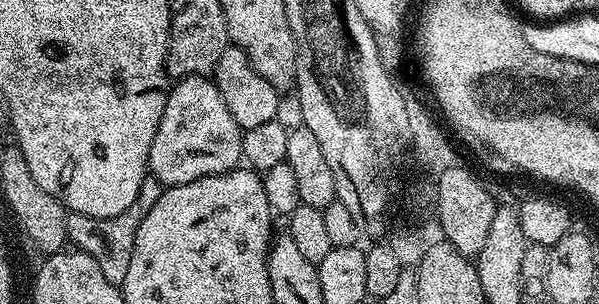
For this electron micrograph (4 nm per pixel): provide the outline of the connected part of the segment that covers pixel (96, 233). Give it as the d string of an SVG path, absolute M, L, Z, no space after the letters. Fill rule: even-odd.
M146 175L135 203L131 203L131 207L127 207L127 211L122 211L120 215L92 217L70 212L67 216L68 240L72 244L74 241L77 244L74 246L80 252L91 255L91 259L95 259L95 263L99 263L99 271L103 271L103 275L107 275L110 283L120 287L127 279L127 270L131 264L131 251L135 251L135 231L139 231L139 223L143 223L143 219L147 219L147 211L151 211L151 207L155 207L155 203L159 203L159 195L162 191L163 186L160 179Z

